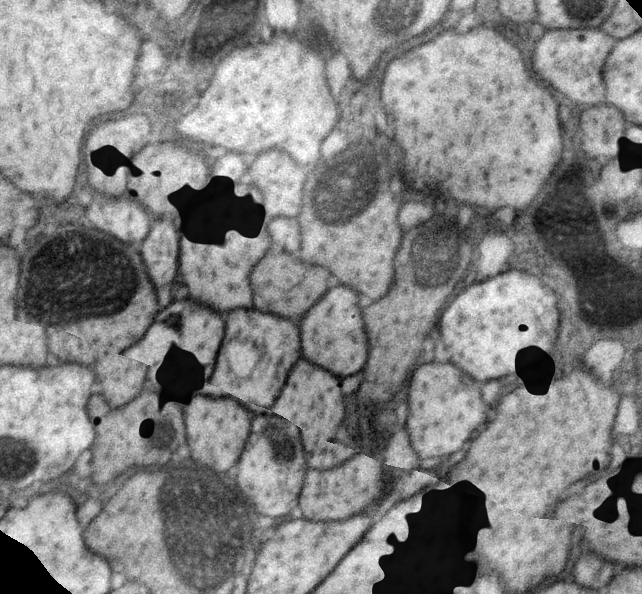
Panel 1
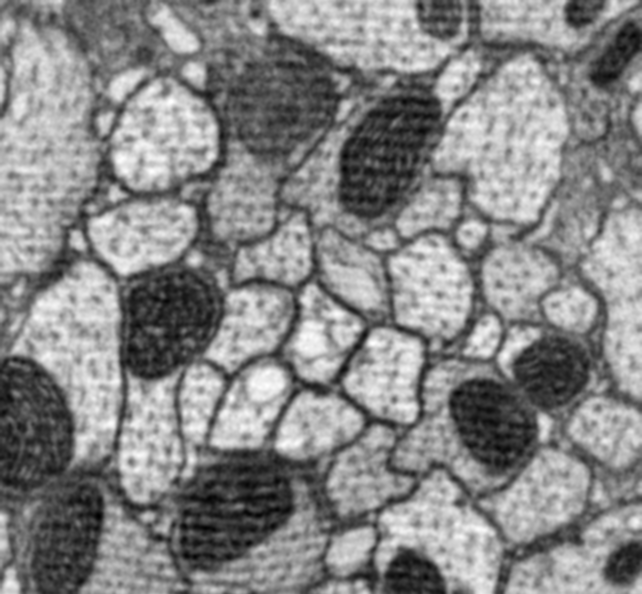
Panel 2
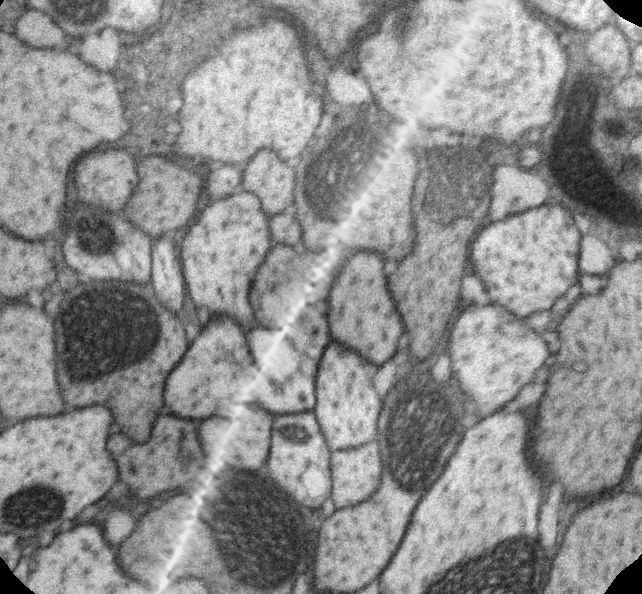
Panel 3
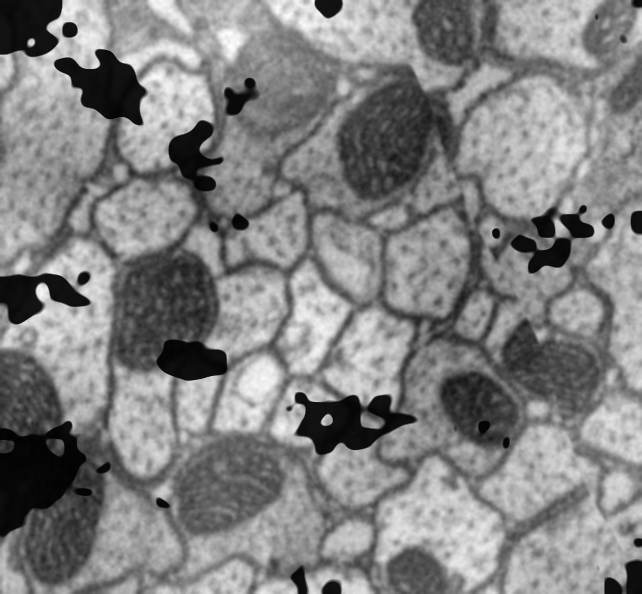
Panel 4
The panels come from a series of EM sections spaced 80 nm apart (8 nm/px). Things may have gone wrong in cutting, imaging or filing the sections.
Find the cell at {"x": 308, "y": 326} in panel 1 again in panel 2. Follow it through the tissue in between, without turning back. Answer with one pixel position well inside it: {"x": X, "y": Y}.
{"x": 283, "y": 261}

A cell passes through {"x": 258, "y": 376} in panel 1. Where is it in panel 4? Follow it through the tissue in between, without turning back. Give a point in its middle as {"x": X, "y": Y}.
{"x": 317, "y": 313}

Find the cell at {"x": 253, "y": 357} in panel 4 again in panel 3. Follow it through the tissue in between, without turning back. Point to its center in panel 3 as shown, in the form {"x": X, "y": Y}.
{"x": 298, "y": 464}

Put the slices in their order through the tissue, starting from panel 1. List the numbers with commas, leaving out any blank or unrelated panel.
1, 3, 2, 4

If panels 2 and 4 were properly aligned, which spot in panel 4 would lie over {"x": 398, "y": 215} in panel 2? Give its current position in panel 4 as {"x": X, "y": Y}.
{"x": 401, "y": 201}

